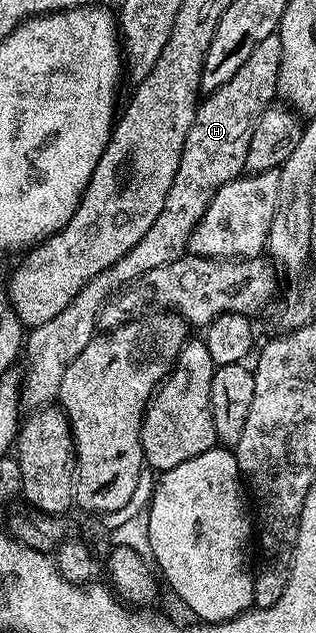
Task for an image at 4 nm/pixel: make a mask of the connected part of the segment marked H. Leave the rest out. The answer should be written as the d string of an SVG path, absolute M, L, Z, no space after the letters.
M279 32L266 35L266 39L262 39L262 43L258 43L258 47L254 47L254 51L250 51L250 59L246 59L246 63L242 63L242 67L238 67L238 75L234 75L234 79L230 79L230 83L226 83L207 94L197 104L194 123L190 127L190 135L186 135L186 147L182 147L182 159L178 163L174 183L170 183L166 203L162 203L162 211L158 214L158 219L154 219L154 225L116 263L98 275L94 275L94 279L90 279L90 283L86 283L78 291L78 295L74 295L74 299L64 311L54 315L54 319L50 319L50 323L37 325L27 334L26 357L28 353L28 366L22 369L22 401L27 408L29 405L29 410L35 411L41 407L51 406L59 398L62 375L66 375L66 367L70 367L70 363L79 355L82 347L86 347L86 343L90 343L96 336L98 332L97 317L110 298L119 294L129 283L139 280L144 273L150 272L154 267L162 267L163 264L184 256L194 227L202 219L206 207L210 207L210 199L214 199L214 195L223 185L230 183L245 172L246 151L250 147L250 135L254 131L254 123L263 109L269 108L277 96L276 84L278 83L281 59L282 43Z

